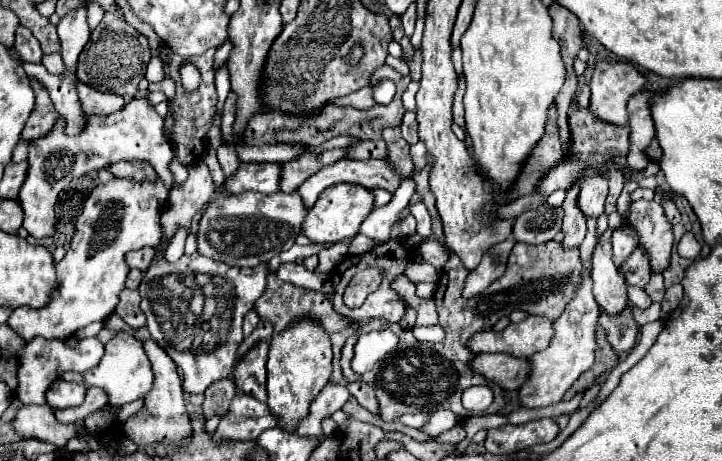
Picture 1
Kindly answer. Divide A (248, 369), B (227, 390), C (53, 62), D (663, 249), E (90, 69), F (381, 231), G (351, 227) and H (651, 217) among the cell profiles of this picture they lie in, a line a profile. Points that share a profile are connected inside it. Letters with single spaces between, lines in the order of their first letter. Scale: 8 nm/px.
A
B
C
D H
E
F
G

